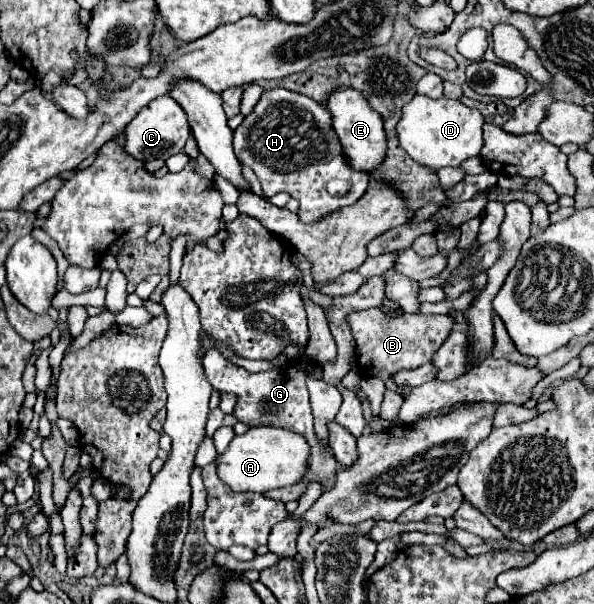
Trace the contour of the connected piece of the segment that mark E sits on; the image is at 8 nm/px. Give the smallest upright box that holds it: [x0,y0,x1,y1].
[327,88,387,172]

